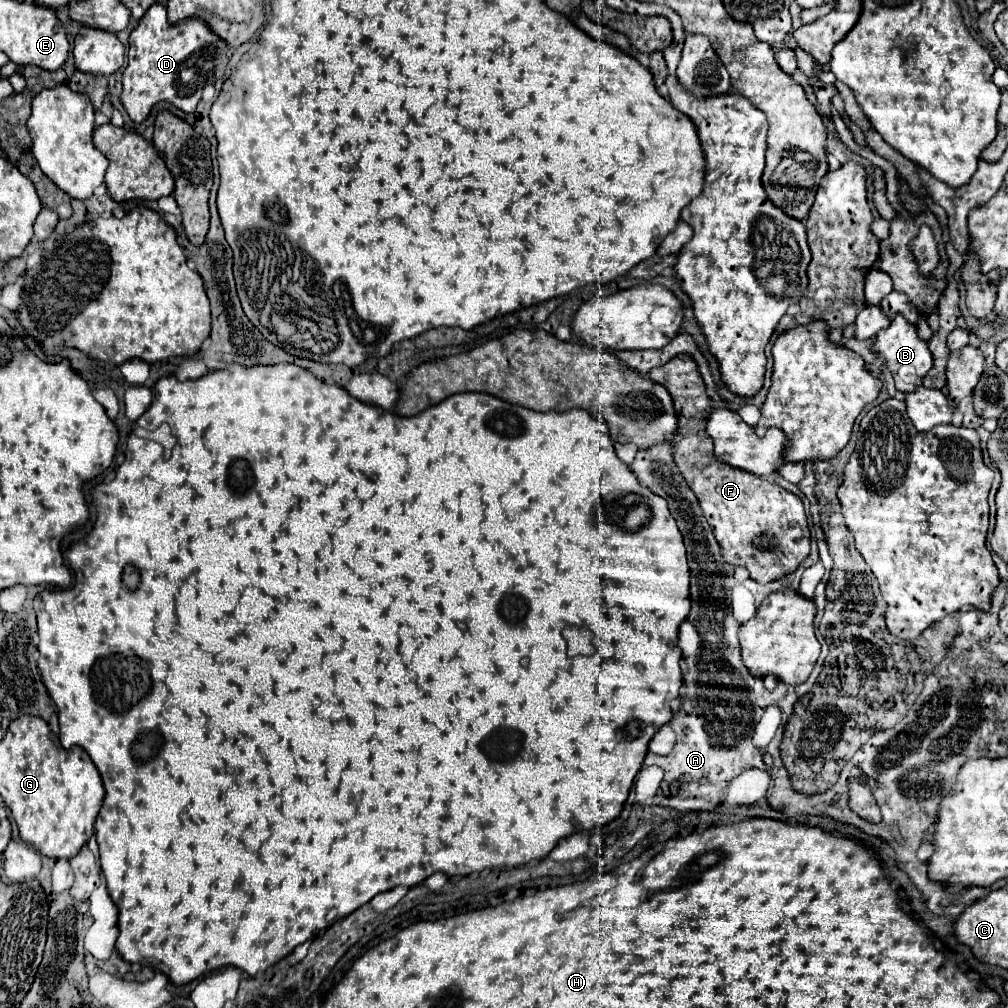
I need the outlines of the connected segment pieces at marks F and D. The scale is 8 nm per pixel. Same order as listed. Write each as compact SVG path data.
M676 356L668 364L652 368L650 380L662 384L672 396L678 412L672 456L684 480L692 486L724 560L734 566L744 566L758 584L768 584L792 574L810 552L810 530L802 500L776 482L764 482L756 474L730 468L714 456L712 438L704 432L706 418L712 412L712 400L706 396L702 376L690 356Z
M154 4L130 32L128 66L124 70L120 102L136 124L144 122L158 102L168 102L186 114L194 114L204 86L214 84L224 76L228 54L228 46L214 36L204 22L190 18L170 26L166 8Z

